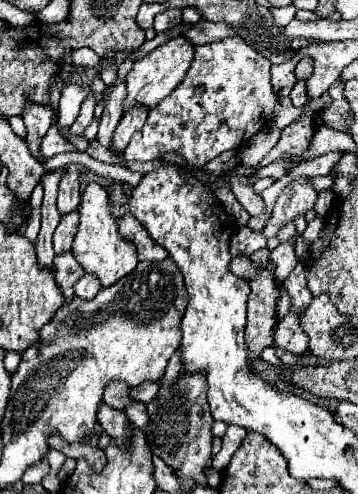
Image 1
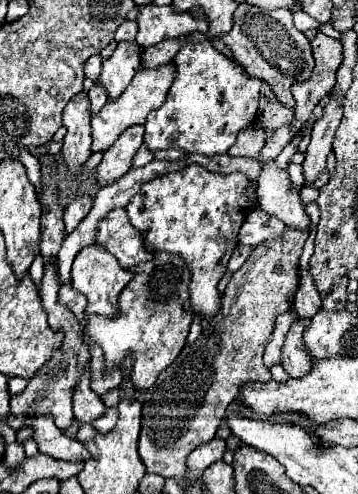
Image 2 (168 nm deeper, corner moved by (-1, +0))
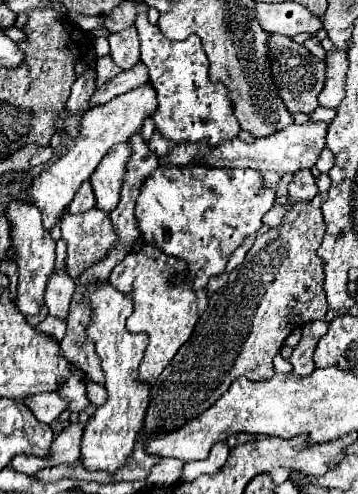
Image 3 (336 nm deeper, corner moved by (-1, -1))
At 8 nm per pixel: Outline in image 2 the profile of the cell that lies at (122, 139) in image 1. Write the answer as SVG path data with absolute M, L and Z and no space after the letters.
M132 125L104 151L102 163L96 167L96 177L100 185L108 185L118 177L122 177L124 173L128 173L132 157L142 145L142 135L144 127Z

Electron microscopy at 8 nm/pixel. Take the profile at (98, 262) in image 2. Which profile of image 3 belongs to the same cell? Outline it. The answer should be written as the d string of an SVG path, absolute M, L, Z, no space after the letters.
M90 284L88 302L92 306L92 322L86 334L94 340L96 354L102 360L108 400L94 412L84 428L80 460L88 470L116 470L120 468L120 462L132 454L136 434L144 426L144 414L150 404L150 386L138 376L138 366L143 359L148 336L126 330L126 318L132 312L132 300L126 294L120 294L112 284Z

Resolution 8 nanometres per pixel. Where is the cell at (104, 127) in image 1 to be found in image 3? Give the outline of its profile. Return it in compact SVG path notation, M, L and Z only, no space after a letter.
M136 26L110 34L108 40L110 40L110 56L122 70L130 70L134 64L140 62L140 40Z

